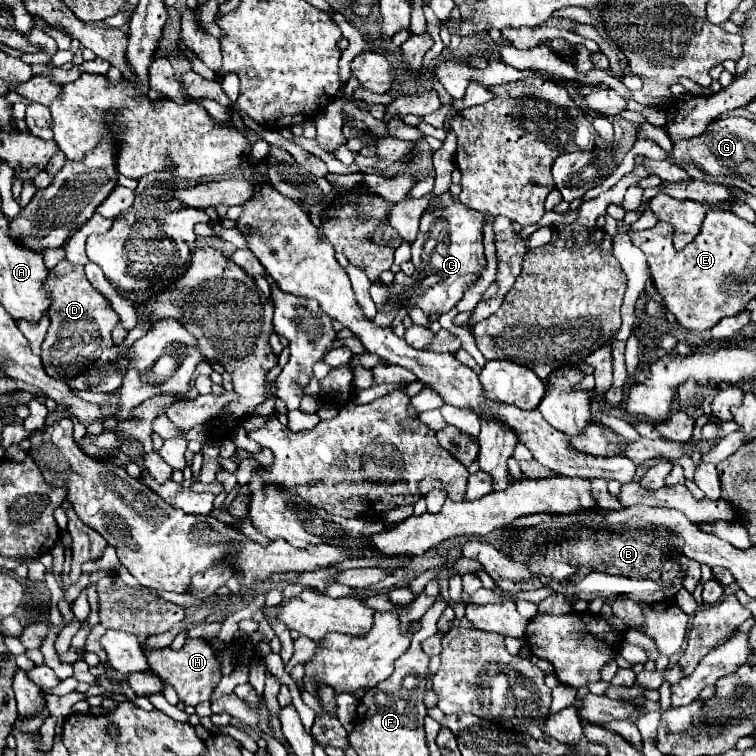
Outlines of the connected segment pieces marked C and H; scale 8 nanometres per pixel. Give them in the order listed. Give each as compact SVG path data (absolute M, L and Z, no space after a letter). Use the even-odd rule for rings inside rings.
M444 192L440 196L432 196L428 208L420 218L420 230L416 240L412 242L412 264L416 272L408 276L404 282L396 282L392 288L378 288L372 284L372 300L376 302L378 310L386 312L386 306L398 302L400 306L420 306L426 314L444 314L458 304L464 296L466 286L476 280L484 270L484 246L482 246L482 226L484 218L480 212L462 206L462 202ZM442 204L442 208L438 208ZM390 298L390 300L386 300Z
M188 638L186 644L180 650L170 650L170 648L160 648L148 654L148 662L150 668L168 684L174 686L174 690L178 692L178 696L190 704L196 706L204 700L210 698L214 686L220 680L220 656L222 650L216 650L210 642L206 640L196 640L196 638Z

